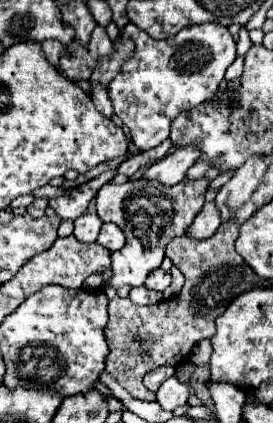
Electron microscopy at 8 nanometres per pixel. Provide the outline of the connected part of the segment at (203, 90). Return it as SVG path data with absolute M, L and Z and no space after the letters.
M217 22L183 28L177 36L167 40L153 40L133 24L127 24L121 34L133 38L135 52L109 82L109 98L115 114L131 130L133 144L141 150L151 150L169 138L171 122L181 112L215 98L225 70L237 58L235 40L227 26Z

